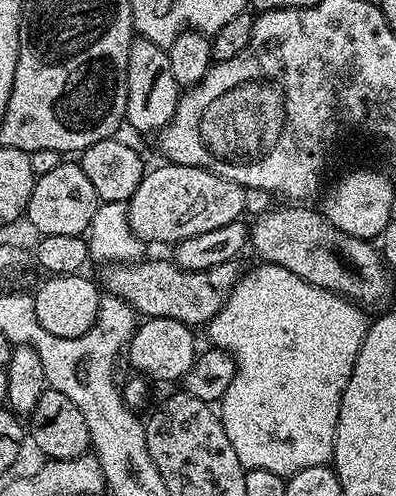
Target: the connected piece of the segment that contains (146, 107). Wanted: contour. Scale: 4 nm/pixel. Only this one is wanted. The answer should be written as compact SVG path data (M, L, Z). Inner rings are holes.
M137 36L128 49L125 122L129 126L132 124L140 133L154 133L162 129L174 115L181 92L182 86L174 79L174 71L170 71L167 48Z

